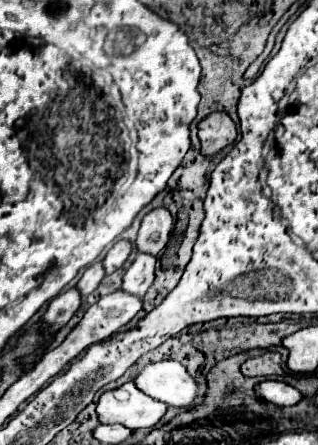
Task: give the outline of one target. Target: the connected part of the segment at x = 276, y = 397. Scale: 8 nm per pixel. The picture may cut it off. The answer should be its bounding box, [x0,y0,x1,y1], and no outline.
[260,381,302,407]

